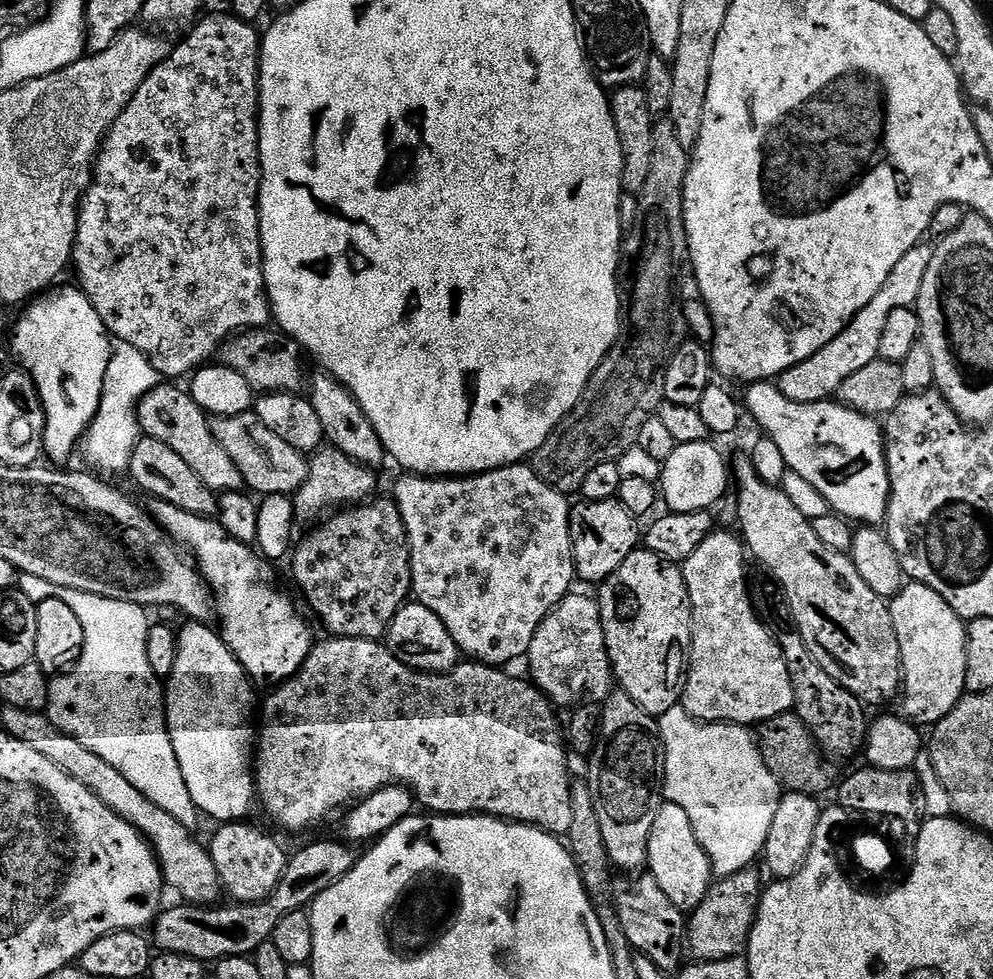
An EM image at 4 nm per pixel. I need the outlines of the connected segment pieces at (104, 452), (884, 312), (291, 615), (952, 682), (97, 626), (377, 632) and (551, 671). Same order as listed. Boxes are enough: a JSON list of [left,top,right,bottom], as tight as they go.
[[82,342,160,473],[778,243,932,404],[151,499,314,686],[891,582,968,726],[18,574,202,829],[290,499,412,641],[526,592,614,707]]

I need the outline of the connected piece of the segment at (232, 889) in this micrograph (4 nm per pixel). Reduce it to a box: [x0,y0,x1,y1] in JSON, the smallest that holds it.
[210,822,289,904]

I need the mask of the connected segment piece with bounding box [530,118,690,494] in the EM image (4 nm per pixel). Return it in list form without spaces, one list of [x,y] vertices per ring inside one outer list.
[[[657,119],[654,124],[654,166],[650,166],[650,178],[646,178],[646,186],[642,186],[638,193],[640,205],[636,225],[627,233],[626,243],[622,248],[622,272],[625,277],[628,275],[632,279],[632,288],[625,287],[622,292],[620,334],[598,370],[594,370],[574,410],[530,457],[531,468],[546,483],[565,494],[579,493],[582,482],[586,482],[586,474],[590,474],[594,466],[602,466],[602,462],[611,460],[619,461],[626,450],[636,447],[636,439],[642,426],[651,416],[657,415],[661,404],[665,403],[664,383],[670,358],[674,358],[678,346],[682,346],[690,336],[678,291],[680,277],[689,263],[688,235],[684,221],[684,187],[690,152],[682,142],[678,142],[678,134],[671,119],[663,119]]]

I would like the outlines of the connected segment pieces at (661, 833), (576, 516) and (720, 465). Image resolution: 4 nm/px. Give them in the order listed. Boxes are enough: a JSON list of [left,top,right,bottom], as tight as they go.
[[646,802,712,914],[570,499,642,586],[658,442,730,512]]

